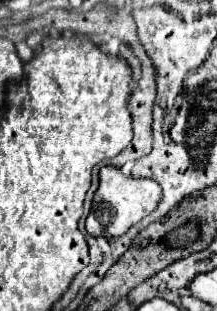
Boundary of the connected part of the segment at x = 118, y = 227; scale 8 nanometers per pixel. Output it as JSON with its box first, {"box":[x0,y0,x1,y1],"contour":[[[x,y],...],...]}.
{"box":[87,166,161,238],"contour":[[[105,166],[99,172],[99,188],[97,188],[95,198],[93,198],[91,214],[87,216],[87,232],[91,236],[119,238],[133,224],[137,224],[145,216],[149,216],[157,208],[159,200],[161,200],[161,186],[155,180],[125,176],[119,168]]]}

